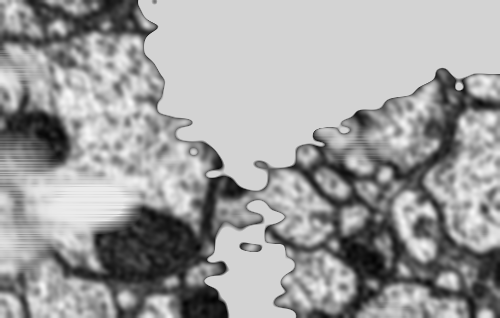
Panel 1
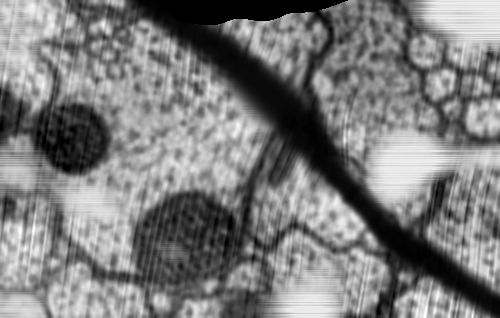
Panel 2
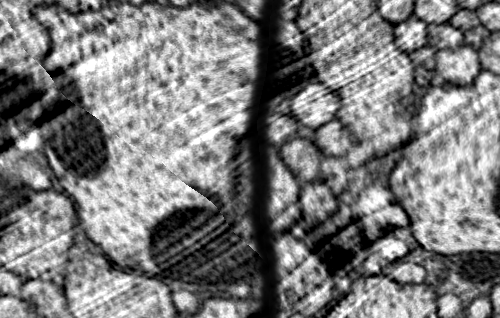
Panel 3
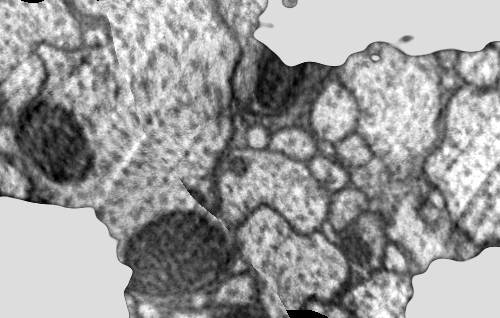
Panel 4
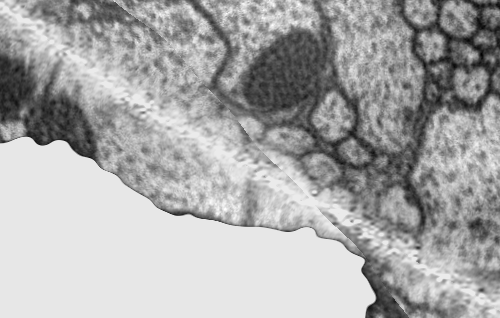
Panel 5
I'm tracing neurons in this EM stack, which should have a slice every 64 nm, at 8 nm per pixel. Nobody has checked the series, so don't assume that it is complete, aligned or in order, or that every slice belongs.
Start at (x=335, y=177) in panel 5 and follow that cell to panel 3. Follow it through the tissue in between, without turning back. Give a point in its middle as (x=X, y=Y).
(x=306, y=164)

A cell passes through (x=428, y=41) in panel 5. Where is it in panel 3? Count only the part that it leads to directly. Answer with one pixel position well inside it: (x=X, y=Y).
(x=411, y=36)

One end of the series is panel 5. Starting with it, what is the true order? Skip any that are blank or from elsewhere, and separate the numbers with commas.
5, 3, 1, 2, 4

